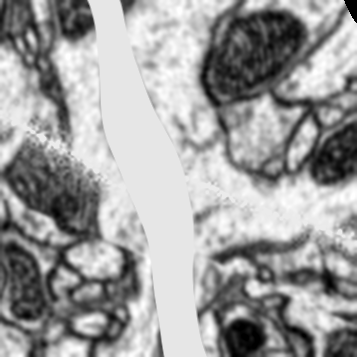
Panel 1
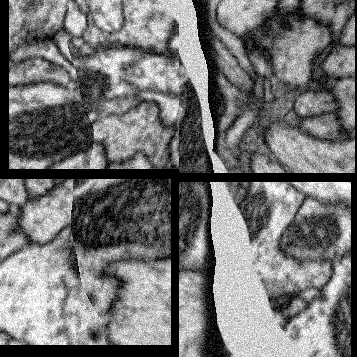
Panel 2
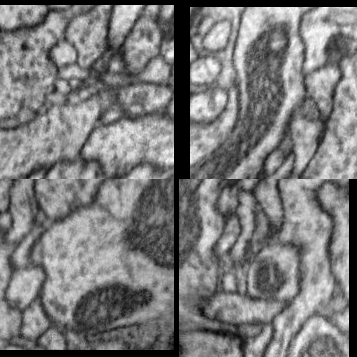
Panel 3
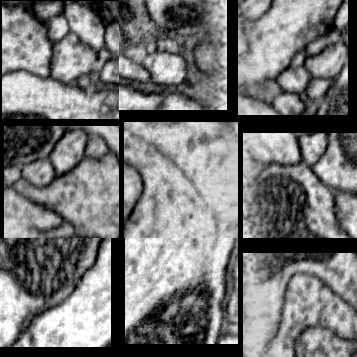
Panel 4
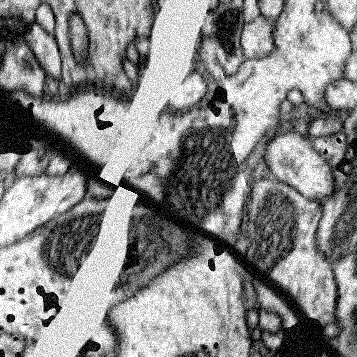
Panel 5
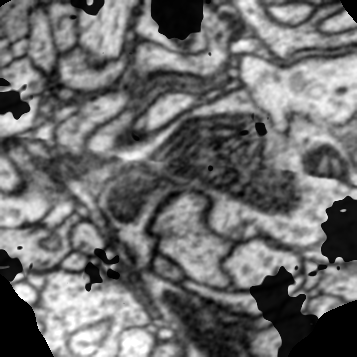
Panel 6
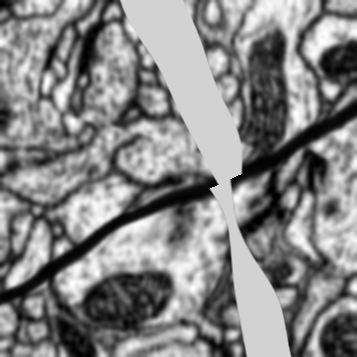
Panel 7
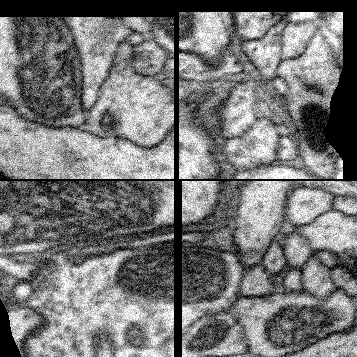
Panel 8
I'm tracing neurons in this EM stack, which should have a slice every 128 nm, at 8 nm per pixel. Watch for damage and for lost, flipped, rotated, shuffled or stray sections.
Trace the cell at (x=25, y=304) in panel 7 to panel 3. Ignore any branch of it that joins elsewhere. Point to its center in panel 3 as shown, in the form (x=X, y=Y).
(x=34, y=325)

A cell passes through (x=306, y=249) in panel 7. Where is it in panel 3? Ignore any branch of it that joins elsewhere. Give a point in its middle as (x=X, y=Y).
(x=266, y=191)

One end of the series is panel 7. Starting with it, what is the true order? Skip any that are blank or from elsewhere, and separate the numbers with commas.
7, 3, 6, 2, 5, 1, 4, 8

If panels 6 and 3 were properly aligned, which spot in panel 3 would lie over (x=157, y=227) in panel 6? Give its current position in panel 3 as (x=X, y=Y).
(x=153, y=135)

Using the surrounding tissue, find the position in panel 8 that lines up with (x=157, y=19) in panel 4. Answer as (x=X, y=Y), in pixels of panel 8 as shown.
(x=311, y=131)

